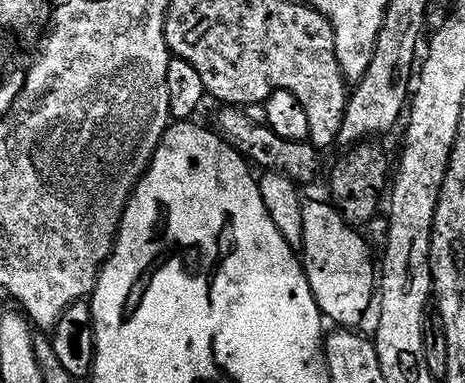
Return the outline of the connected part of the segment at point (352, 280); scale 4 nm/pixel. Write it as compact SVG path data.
M310 197L304 200L301 260L319 310L326 320L333 321L332 324L371 337L377 332L368 319L373 298L377 295L377 277L373 275L369 247L359 234L334 204L331 206Z

